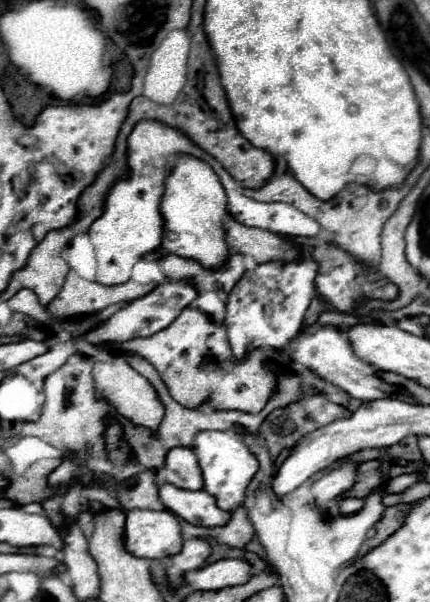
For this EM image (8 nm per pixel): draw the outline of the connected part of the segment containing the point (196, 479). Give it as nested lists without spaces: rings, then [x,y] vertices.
[[[175,447],[167,453],[163,465],[165,481],[183,489],[197,491],[203,487],[201,469],[197,463],[197,455],[189,447]]]

